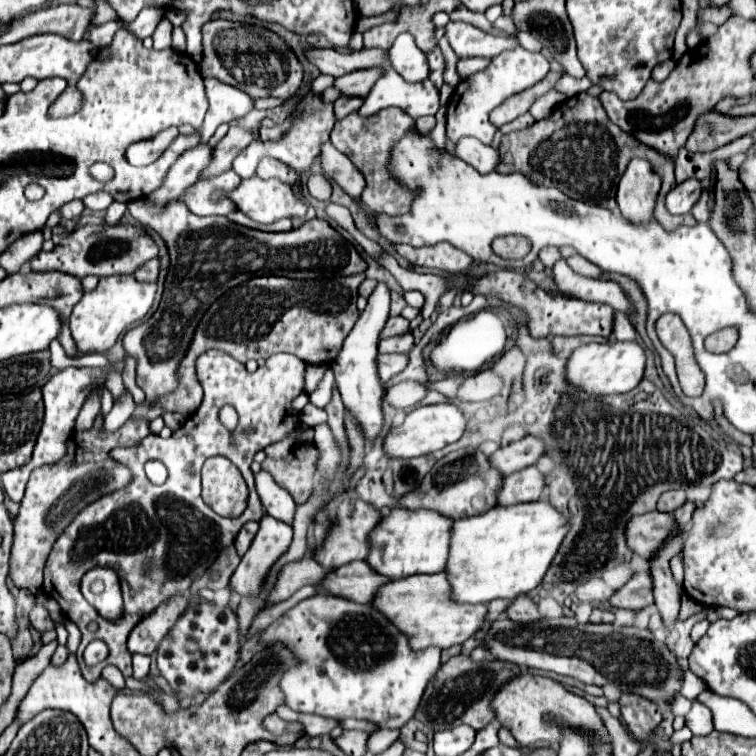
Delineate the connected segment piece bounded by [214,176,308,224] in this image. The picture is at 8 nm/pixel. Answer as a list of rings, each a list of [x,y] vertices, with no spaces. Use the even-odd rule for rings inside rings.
[[[252,176],[242,180],[240,186],[230,192],[214,194],[214,200],[220,198],[230,198],[240,212],[262,224],[272,224],[280,218],[304,218],[308,208],[304,202],[294,198],[290,184],[278,178],[262,180]]]

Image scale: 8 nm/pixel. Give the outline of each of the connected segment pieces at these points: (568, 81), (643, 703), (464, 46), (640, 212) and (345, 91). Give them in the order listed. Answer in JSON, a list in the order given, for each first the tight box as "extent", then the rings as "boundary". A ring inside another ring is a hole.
[{"extent":[556,74,592,96],"boundary":[[[564,74],[564,78],[560,78],[560,82],[556,84],[556,90],[558,92],[564,92],[566,96],[574,96],[578,92],[586,92],[590,86],[592,86],[592,82],[588,82],[588,78],[576,80],[576,78]]]},{"extent":[618,692,662,740],"boundary":[[[622,692],[618,698],[622,720],[626,728],[634,734],[636,740],[646,738],[662,720],[662,712],[656,702],[648,702],[648,698],[642,698],[632,692]]]},{"extent":[446,22,518,58],"boundary":[[[448,22],[446,36],[450,40],[452,50],[460,58],[470,58],[470,56],[496,58],[496,54],[514,50],[518,46],[518,38],[494,36],[468,22]]]},{"extent":[616,158,662,222],"boundary":[[[634,158],[620,178],[616,192],[616,202],[624,218],[632,218],[632,222],[644,222],[644,218],[652,218],[660,184],[662,178],[652,162]]]},{"extent":[334,68,380,98],"boundary":[[[376,68],[356,70],[356,72],[348,72],[348,74],[340,76],[340,78],[336,78],[334,80],[334,88],[342,96],[366,98],[368,90],[372,88],[372,82],[376,82],[376,78],[380,78],[380,70],[376,70]]]}]

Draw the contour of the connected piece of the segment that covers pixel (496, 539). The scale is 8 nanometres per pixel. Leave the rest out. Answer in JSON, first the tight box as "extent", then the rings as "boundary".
{"extent":[446,502,570,604],"boundary":[[[526,502],[514,506],[496,506],[486,514],[456,520],[452,528],[452,554],[448,558],[446,574],[452,582],[452,598],[466,604],[486,604],[496,598],[514,600],[520,594],[528,594],[542,584],[548,566],[560,550],[570,528],[570,518],[558,512],[550,502]]]}

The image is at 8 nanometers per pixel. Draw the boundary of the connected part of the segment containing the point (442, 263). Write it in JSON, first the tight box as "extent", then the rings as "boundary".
{"extent":[394,242,474,272],"boundary":[[[448,242],[422,248],[414,248],[408,244],[394,244],[394,248],[400,256],[404,256],[408,262],[416,266],[438,268],[444,272],[464,272],[474,262],[466,252],[450,246]]]}

